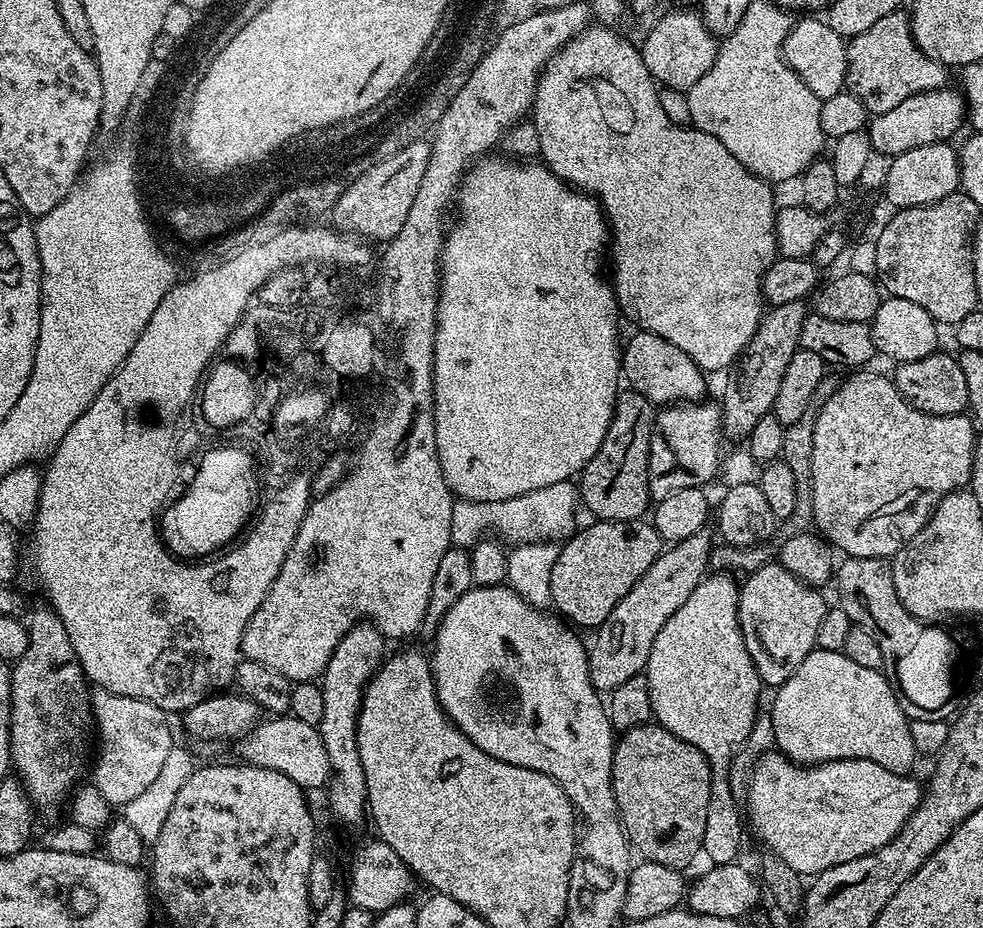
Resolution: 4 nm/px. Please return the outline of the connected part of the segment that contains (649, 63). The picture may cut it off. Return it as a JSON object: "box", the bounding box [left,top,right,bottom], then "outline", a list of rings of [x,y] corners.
{"box":[639,11,717,92],"outline":[[[699,11],[668,12],[648,32],[644,44],[639,45],[642,58],[646,62],[646,70],[650,70],[652,79],[657,85],[673,88],[679,92],[687,92],[710,66],[714,66],[717,37],[704,25]]]}

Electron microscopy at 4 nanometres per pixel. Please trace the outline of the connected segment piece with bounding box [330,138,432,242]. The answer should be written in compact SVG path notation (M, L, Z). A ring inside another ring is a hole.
M423 138L397 152L381 155L344 189L330 211L330 219L333 220L331 223L345 233L357 232L360 235L357 237L368 242L393 240L398 230L402 230L402 222L406 222L410 206L414 206L414 194L418 194L418 186L422 186L422 174L426 174L431 153L431 143Z

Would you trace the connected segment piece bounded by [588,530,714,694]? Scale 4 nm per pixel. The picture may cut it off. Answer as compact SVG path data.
M703 530L665 547L660 557L650 566L650 570L646 570L646 574L642 574L642 578L638 578L638 582L630 586L626 598L622 598L622 602L618 602L618 606L610 610L610 618L606 618L606 622L595 629L593 636L596 637L592 644L590 640L588 648L588 669L590 682L597 692L610 694L618 686L622 686L622 682L645 671L654 638L709 571L714 541L707 534Z

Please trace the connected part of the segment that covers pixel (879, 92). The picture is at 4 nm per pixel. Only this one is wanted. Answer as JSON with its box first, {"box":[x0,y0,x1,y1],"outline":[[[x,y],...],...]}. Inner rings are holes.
{"box":[847,10,949,116],"outline":[[[904,10],[886,14],[886,18],[878,18],[870,30],[862,30],[862,34],[851,37],[847,41],[847,53],[847,91],[852,92],[854,98],[858,98],[858,102],[862,102],[862,106],[866,106],[872,116],[886,114],[886,110],[894,110],[894,106],[906,102],[906,98],[914,94],[942,88],[949,83],[944,73],[947,72],[945,65],[922,54],[914,42],[912,21],[909,13]]]}

